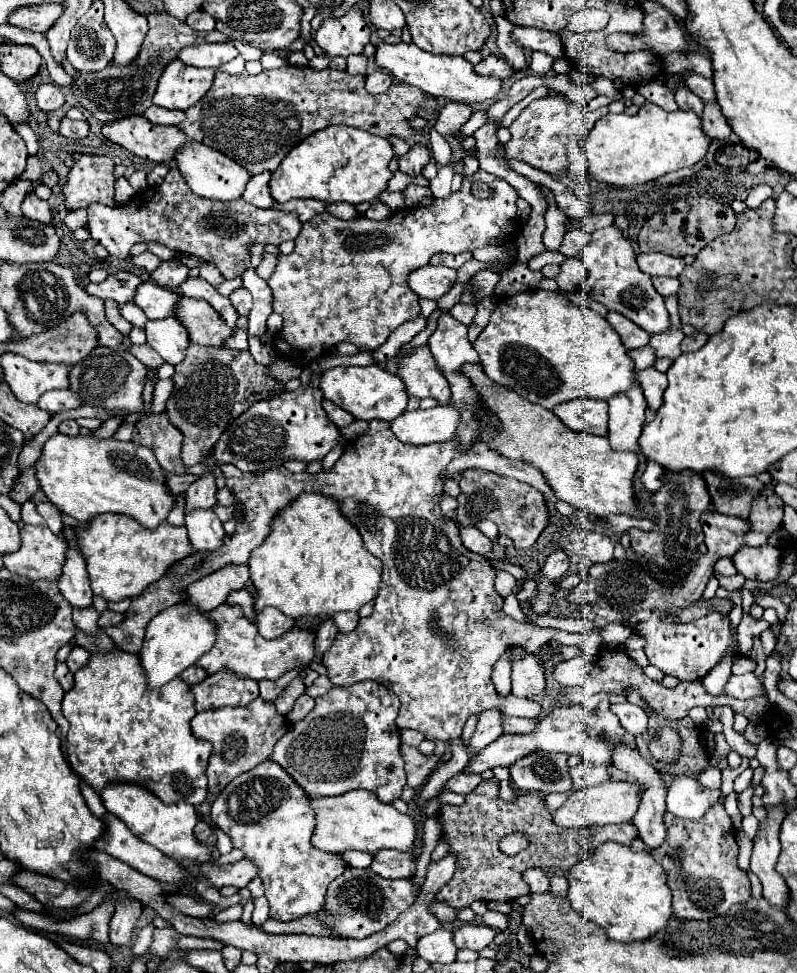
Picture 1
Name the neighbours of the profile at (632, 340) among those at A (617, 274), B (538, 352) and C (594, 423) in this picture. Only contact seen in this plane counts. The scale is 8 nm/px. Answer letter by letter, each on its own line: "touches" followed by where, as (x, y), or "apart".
A: touches (632, 321)
B: touches (616, 332)
C: apart

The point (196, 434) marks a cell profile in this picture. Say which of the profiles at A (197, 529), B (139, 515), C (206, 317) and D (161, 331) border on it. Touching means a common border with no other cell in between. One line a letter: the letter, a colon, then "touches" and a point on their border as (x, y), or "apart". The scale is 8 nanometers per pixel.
A: apart
B: apart
C: touches (207, 346)
D: touches (184, 357)

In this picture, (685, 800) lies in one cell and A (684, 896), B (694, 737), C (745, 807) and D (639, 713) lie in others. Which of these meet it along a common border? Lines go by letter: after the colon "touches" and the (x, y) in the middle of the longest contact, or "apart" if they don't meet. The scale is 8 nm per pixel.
A: touches (691, 820)
B: touches (685, 774)
C: apart
D: apart

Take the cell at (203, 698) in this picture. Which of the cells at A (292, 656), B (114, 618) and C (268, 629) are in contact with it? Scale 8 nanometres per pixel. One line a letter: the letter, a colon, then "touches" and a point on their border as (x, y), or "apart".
A: touches (234, 674)
B: apart
C: apart

